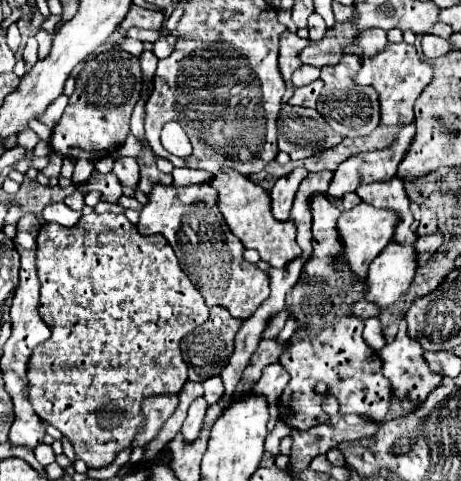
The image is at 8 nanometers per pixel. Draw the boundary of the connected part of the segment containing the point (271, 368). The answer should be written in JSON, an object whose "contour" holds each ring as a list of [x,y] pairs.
{"contour":[[[277,362],[277,364],[269,364],[265,366],[265,372],[263,376],[259,378],[259,382],[255,384],[255,392],[259,396],[265,396],[269,400],[269,404],[277,404],[279,398],[281,398],[281,392],[283,388],[287,386],[289,382],[289,374],[285,372],[285,368]]]}

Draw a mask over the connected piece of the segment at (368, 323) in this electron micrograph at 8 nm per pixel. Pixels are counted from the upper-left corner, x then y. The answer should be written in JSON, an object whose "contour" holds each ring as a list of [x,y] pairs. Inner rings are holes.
{"contour":[[[367,318],[364,321],[363,339],[375,351],[379,351],[386,345],[382,333],[382,325],[378,318]]]}

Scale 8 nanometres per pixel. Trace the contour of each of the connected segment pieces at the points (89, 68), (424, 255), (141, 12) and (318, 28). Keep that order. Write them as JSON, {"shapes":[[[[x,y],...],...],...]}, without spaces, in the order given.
{"shapes":[[[[111,50],[87,60],[77,76],[75,92],[69,96],[69,104],[59,124],[53,128],[51,134],[53,150],[73,160],[83,158],[91,162],[117,152],[117,148],[121,148],[125,138],[131,134],[129,118],[141,96],[141,88],[143,76],[139,58],[123,50]]],[[[439,228],[433,234],[419,236],[417,242],[415,242],[415,248],[417,248],[417,254],[419,254],[419,264],[427,262],[439,250],[441,244],[443,244],[443,232]]],[[[131,6],[129,14],[125,16],[125,20],[121,22],[121,28],[129,30],[133,26],[137,28],[151,28],[151,30],[159,30],[165,22],[165,14],[163,12],[155,12],[155,10],[145,10],[141,6]]],[[[311,14],[309,16],[309,40],[317,42],[325,36],[325,32],[327,32],[327,26],[325,26],[323,18],[319,14]]]]}

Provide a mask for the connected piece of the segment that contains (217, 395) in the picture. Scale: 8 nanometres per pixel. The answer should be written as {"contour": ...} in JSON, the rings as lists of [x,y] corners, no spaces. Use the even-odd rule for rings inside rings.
{"contour":[[[219,376],[207,378],[207,380],[203,382],[203,388],[205,388],[205,400],[207,400],[211,406],[217,404],[217,400],[221,400],[221,396],[223,396],[223,392],[225,392],[223,382],[221,382]]]}

